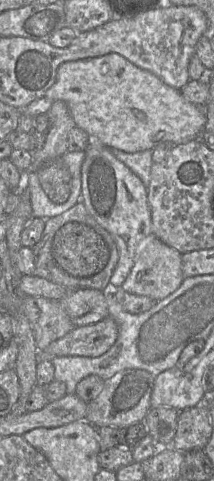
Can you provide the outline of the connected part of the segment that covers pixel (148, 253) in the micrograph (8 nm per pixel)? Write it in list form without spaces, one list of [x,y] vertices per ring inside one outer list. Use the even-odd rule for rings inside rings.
[[[153,234],[139,244],[134,264],[121,288],[131,294],[147,296],[160,301],[179,288],[184,280],[181,253],[159,240]]]

